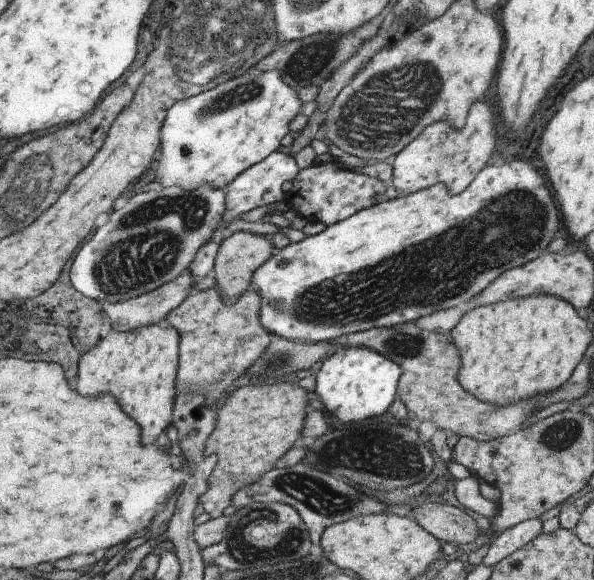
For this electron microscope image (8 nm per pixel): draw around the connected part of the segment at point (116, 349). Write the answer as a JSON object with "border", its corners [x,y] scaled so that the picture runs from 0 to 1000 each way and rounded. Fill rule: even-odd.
{"border":[[[271,557],[210,574],[187,567],[155,602],[131,617],[123,671],[140,683],[182,678],[214,721],[234,734],[241,769],[261,762],[288,728],[290,697],[298,681],[293,652],[301,633],[300,576]]]}

